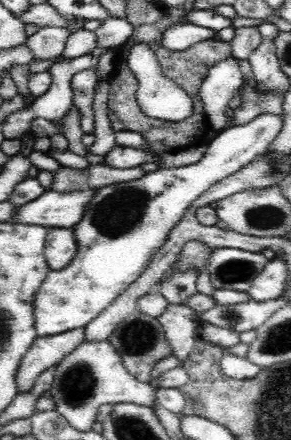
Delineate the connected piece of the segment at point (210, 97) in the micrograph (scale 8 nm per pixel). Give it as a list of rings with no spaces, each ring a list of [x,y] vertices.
[[[233,56],[209,68],[200,86],[199,96],[204,104],[210,130],[223,131],[228,128],[226,111],[242,84],[243,74],[239,69],[239,61]]]

